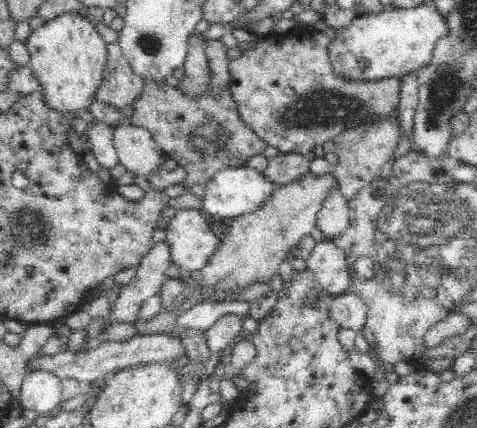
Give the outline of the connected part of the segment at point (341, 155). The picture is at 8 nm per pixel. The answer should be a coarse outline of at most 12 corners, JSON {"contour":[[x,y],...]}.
{"contour":[[398,109],[338,134],[333,173],[346,199],[378,178],[403,141]]}

